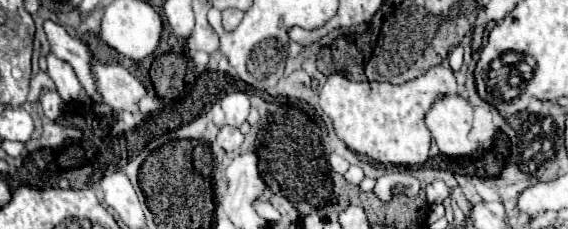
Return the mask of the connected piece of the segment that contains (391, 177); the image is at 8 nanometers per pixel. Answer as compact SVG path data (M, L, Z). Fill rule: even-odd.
M397 169L391 173L385 173L377 179L373 193L381 199L381 201L389 201L389 191L391 189L401 189L407 197L417 195L419 191L419 181L411 175L409 169Z

